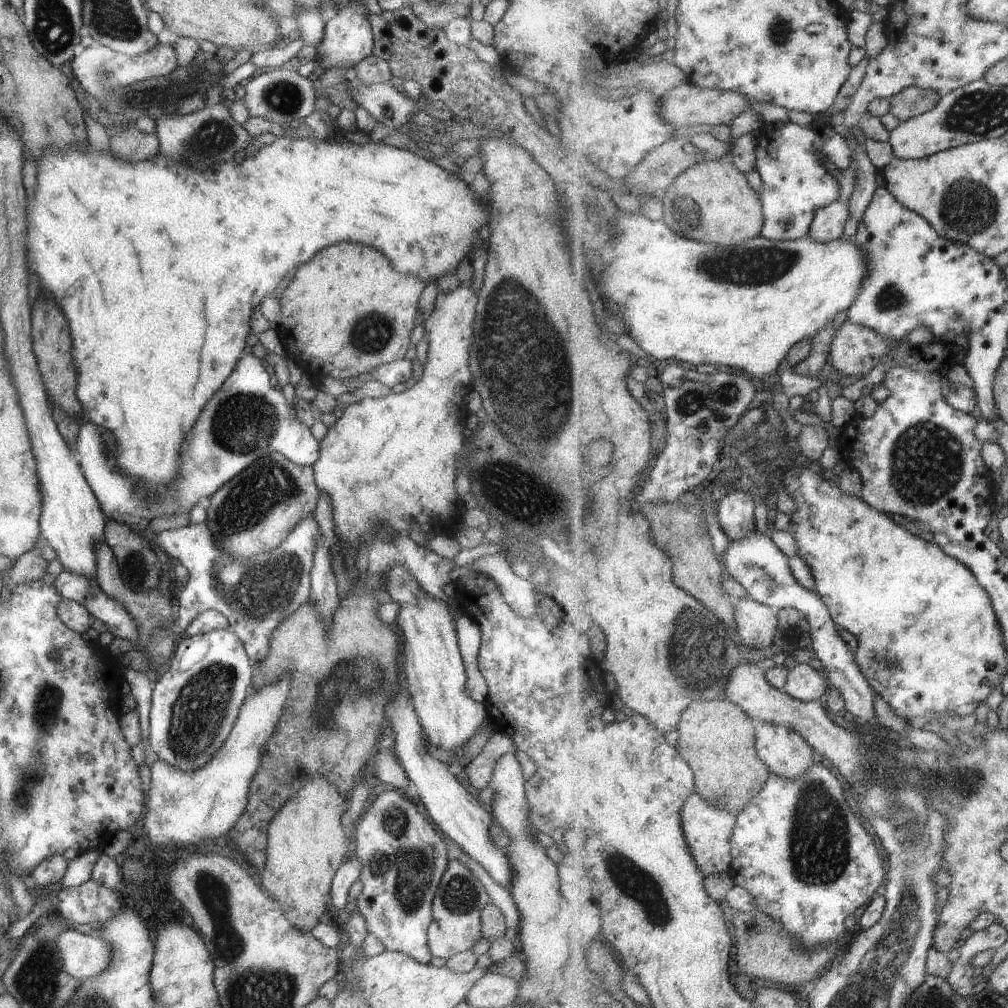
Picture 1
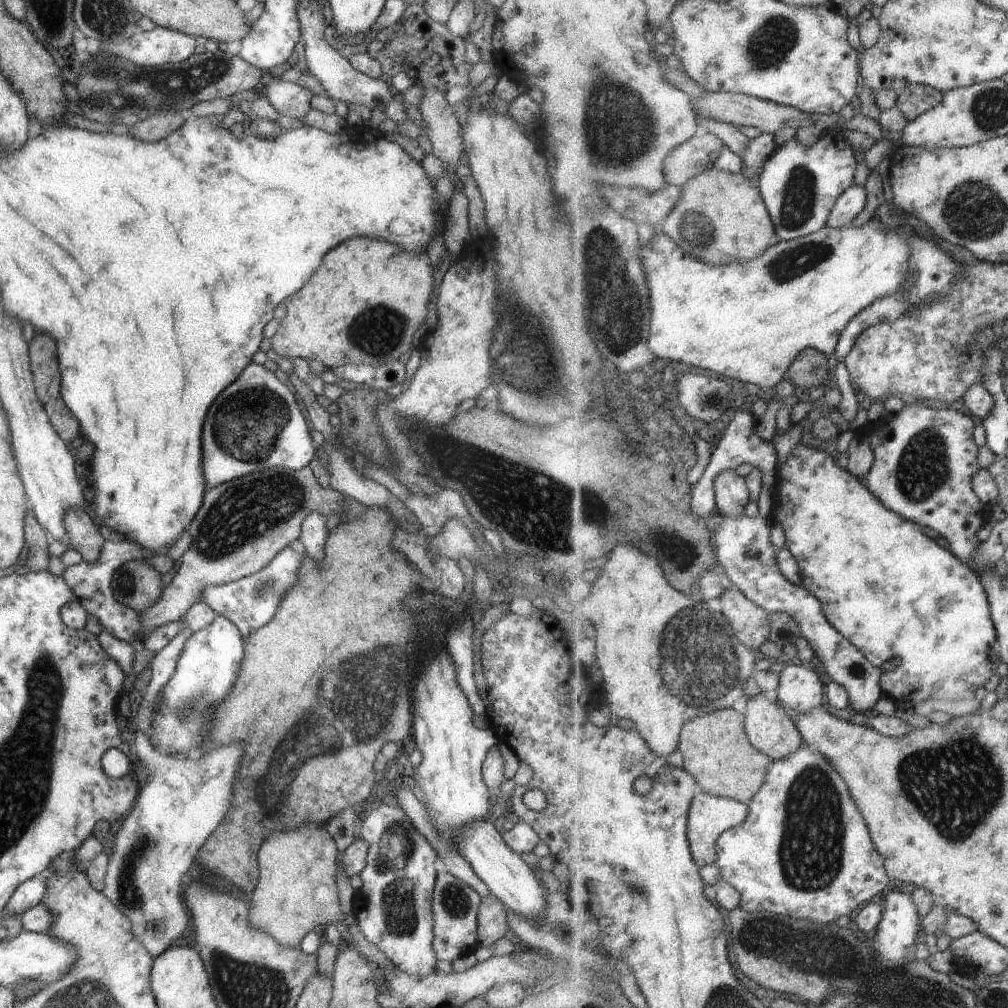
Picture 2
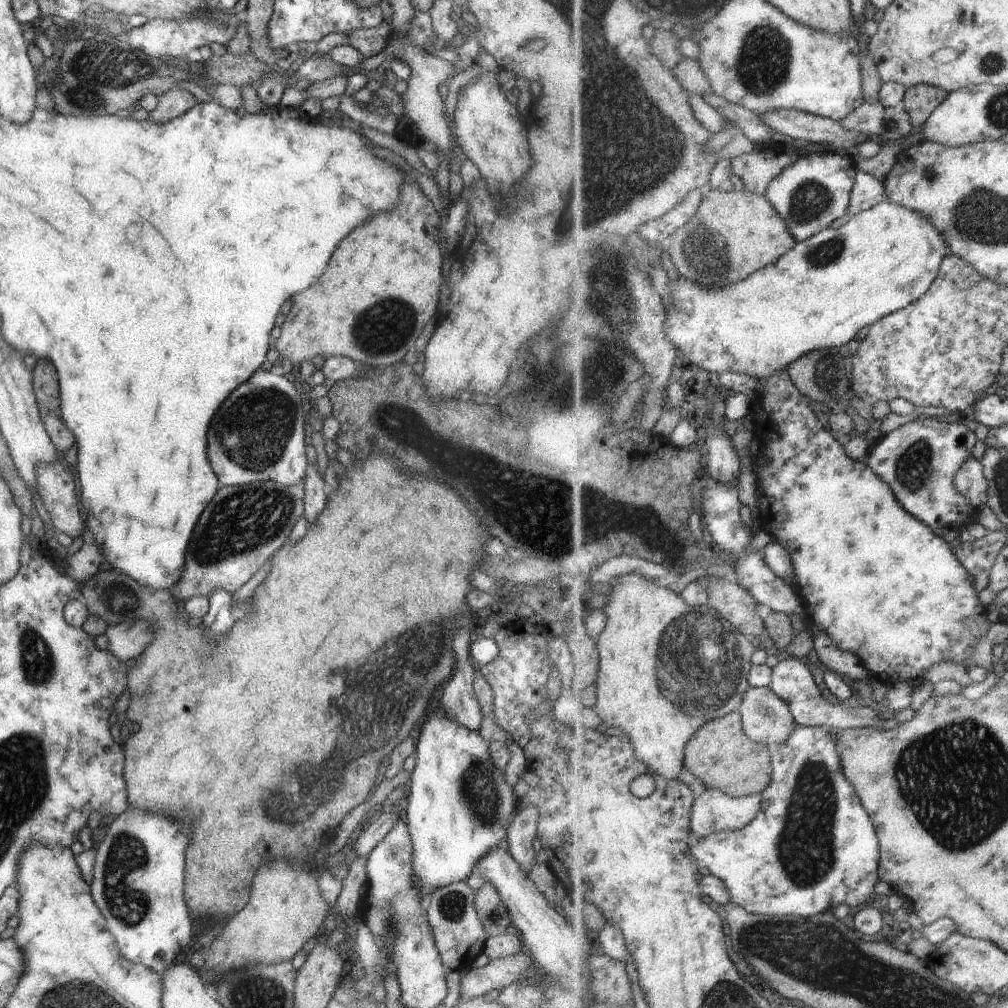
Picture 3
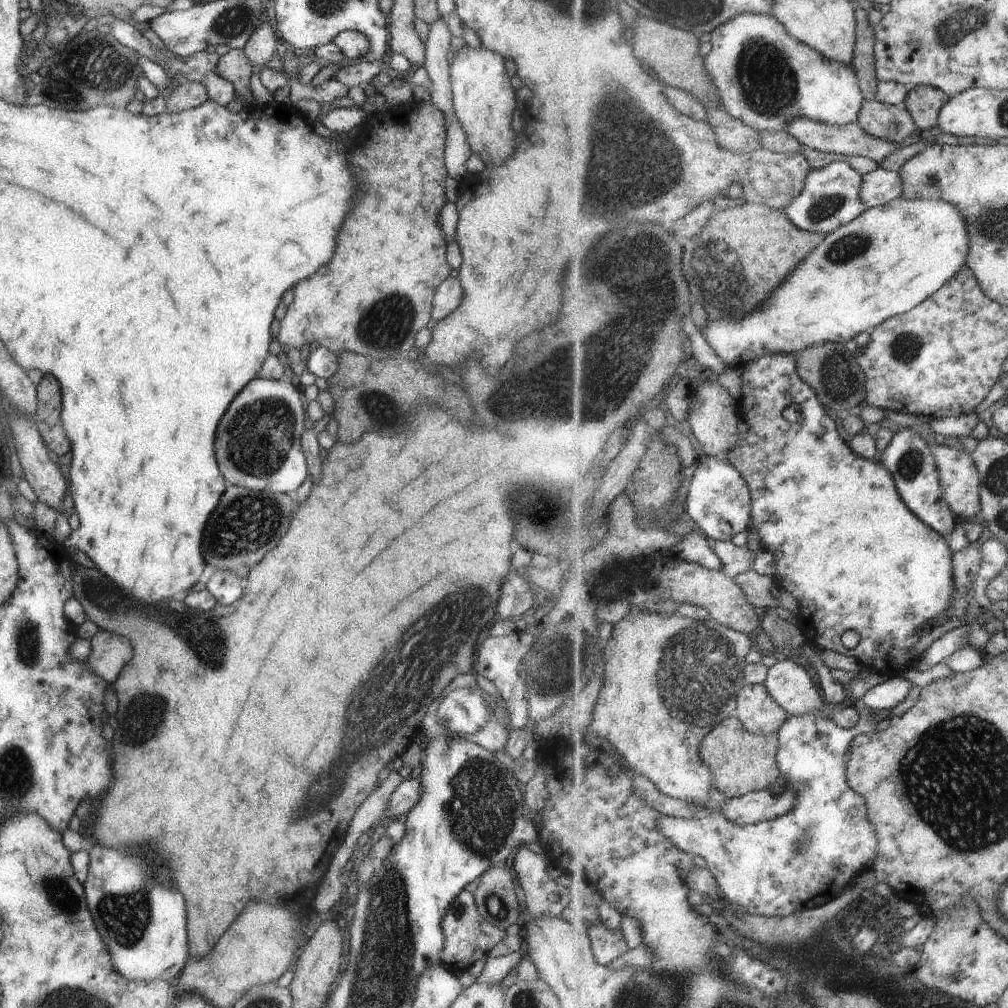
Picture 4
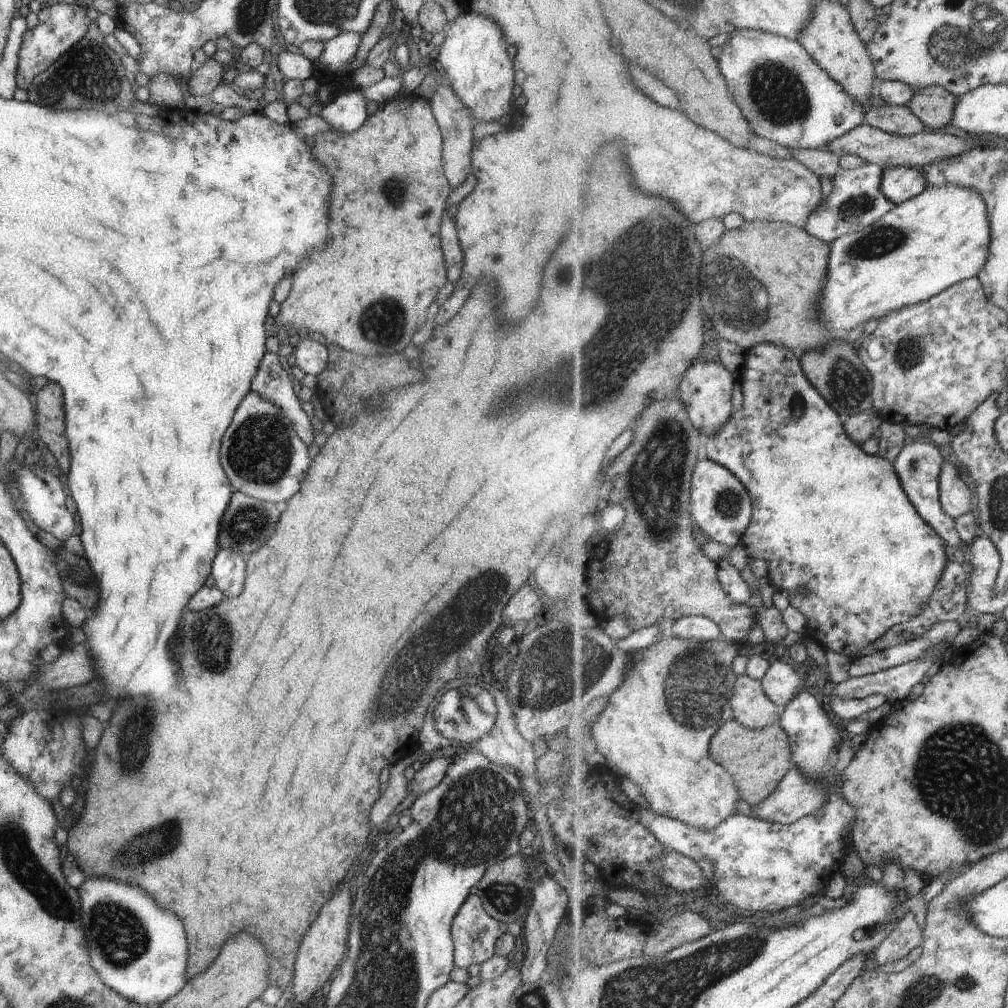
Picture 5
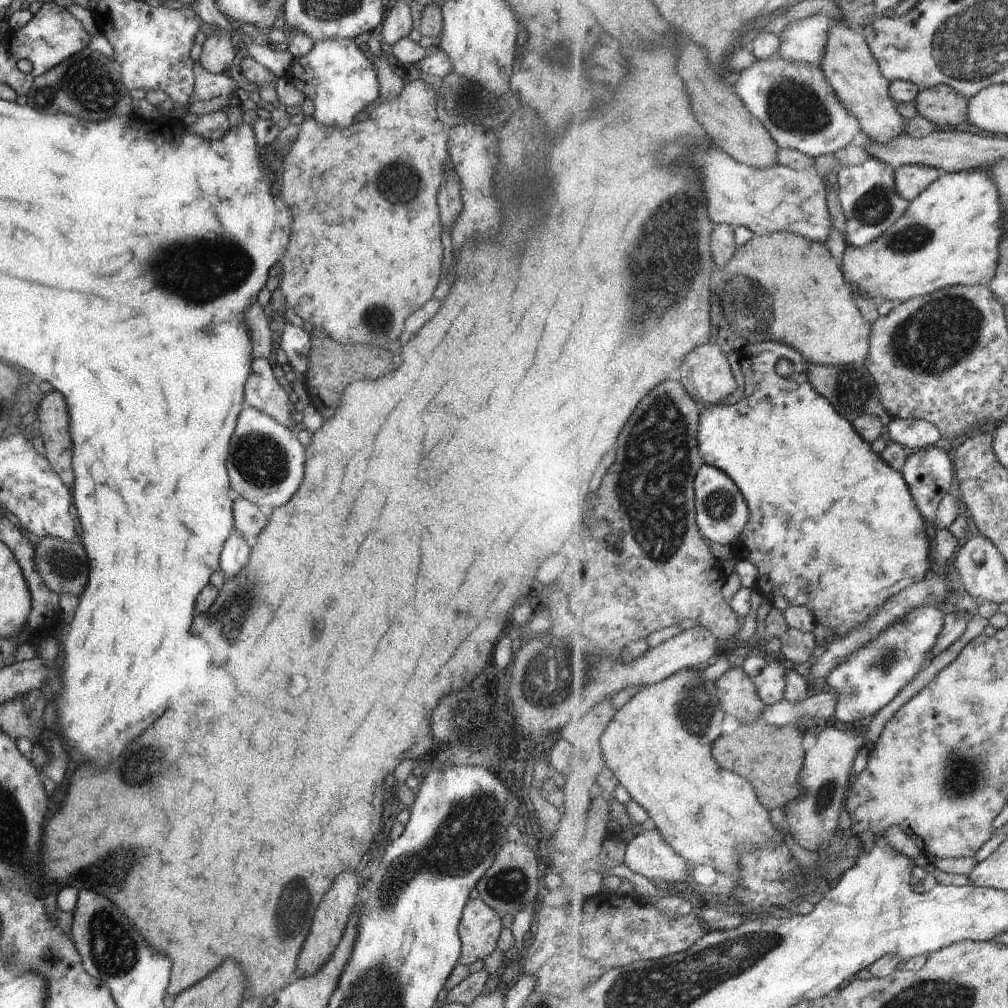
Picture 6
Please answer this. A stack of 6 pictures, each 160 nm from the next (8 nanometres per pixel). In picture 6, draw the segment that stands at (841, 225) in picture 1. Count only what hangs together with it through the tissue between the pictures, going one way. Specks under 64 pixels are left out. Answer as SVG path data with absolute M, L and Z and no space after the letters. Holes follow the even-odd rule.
M917 164L901 166L895 169L895 184L899 194L912 202L944 174L942 169L933 166Z

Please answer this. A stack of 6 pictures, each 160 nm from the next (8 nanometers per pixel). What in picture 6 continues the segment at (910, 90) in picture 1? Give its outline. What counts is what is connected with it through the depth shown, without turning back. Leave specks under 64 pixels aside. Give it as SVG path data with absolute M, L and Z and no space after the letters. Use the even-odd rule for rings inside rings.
M943 84L923 89L913 106L921 117L931 120L942 129L968 122L969 102L954 87Z

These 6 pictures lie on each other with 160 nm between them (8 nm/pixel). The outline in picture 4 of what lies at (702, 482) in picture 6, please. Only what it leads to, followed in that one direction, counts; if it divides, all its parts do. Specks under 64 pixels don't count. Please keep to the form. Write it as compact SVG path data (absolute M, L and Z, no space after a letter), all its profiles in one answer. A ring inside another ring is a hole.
M706 457L694 476L685 483L684 508L706 537L729 541L747 531L752 520L750 488L746 479L725 458Z

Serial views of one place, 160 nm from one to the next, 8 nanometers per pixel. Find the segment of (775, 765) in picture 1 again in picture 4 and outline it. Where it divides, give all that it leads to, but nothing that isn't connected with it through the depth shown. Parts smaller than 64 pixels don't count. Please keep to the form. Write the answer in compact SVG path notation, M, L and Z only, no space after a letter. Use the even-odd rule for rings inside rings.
M743 683L738 702L738 720L744 730L758 736L778 734L779 728L787 722L788 713L770 696L764 685Z

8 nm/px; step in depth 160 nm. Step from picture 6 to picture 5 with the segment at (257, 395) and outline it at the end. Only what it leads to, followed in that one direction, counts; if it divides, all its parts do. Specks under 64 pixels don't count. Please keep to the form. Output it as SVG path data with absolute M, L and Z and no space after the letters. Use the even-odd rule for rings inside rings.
M266 351L261 357L255 376L251 379L250 390L277 405L293 425L295 434L307 446L313 442L315 430L312 419L300 407L300 400L295 397L296 392L275 353Z

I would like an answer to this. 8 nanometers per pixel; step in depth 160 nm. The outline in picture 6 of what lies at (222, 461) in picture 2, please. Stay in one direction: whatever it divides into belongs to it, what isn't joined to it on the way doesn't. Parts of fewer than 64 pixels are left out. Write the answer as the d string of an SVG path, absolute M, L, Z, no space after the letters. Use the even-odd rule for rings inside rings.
M243 406L227 448L227 474L231 488L257 507L277 508L297 490L303 478L305 448L299 444L295 431L275 422L255 408Z

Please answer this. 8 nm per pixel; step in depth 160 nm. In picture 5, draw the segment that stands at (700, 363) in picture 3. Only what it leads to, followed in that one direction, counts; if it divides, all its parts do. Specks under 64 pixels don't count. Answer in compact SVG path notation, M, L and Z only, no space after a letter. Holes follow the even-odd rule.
M947 185L944 187L937 186L935 188L929 187L919 196L916 196L907 202L895 205L893 210L890 210L884 217L881 217L877 222L874 222L873 225L866 226L856 233L844 234L830 245L831 252L827 269L827 278L824 284L825 288L822 290L822 293L820 294L821 298L818 302L818 310L820 311L818 318L822 319L822 322L828 327L829 331L833 333L837 331L837 334L840 335L840 333L848 332L851 328L863 326L865 322L869 322L869 320L873 320L873 318L879 321L889 313L903 309L907 305L916 305L927 302L930 298L951 288L954 284L979 276L981 270L983 270L983 267L986 265L987 257L990 253L990 242L991 227L987 205L978 191L957 185Z

